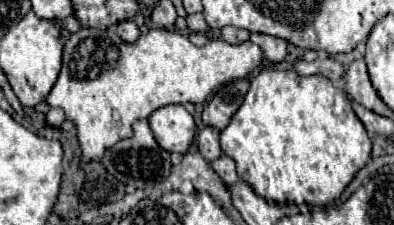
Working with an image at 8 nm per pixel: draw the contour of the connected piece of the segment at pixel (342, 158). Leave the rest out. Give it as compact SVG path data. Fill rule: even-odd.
M263 69L251 81L245 101L231 123L221 131L221 149L235 159L239 177L269 203L327 205L341 197L355 173L367 163L371 155L371 139L355 115L347 93L333 81L327 81L327 77L301 77L293 69Z

